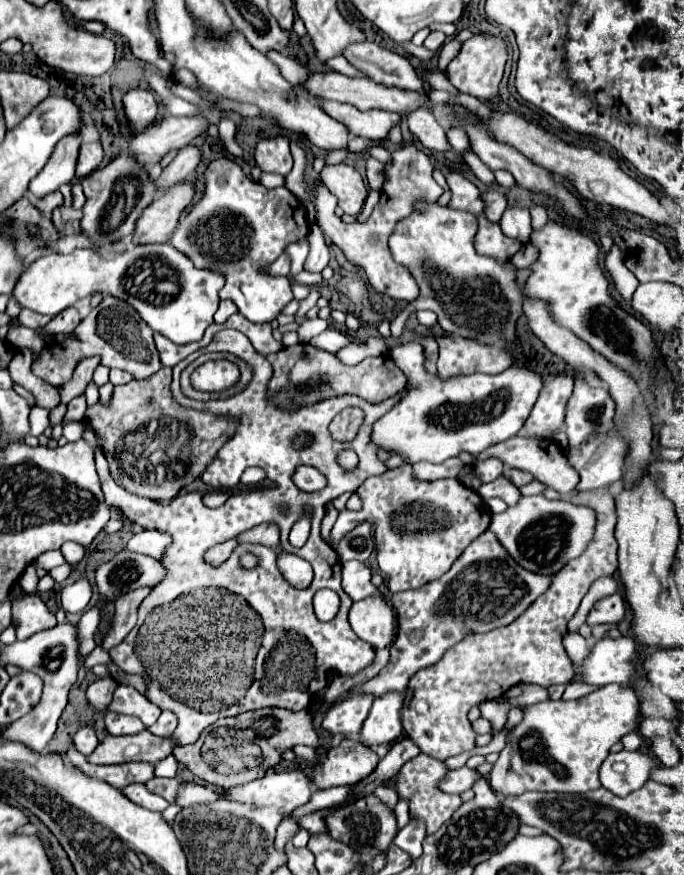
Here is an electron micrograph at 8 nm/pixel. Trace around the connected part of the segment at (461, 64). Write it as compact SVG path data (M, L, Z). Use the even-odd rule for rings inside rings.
M475 34L473 38L462 44L462 52L448 64L448 78L452 86L458 88L460 92L472 94L478 100L486 102L498 94L498 84L504 74L504 64L506 64L506 44L494 36Z

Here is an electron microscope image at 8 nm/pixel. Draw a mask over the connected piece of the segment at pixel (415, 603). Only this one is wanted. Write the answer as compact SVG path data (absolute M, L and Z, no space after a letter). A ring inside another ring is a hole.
M486 530L462 552L462 556L448 570L448 574L444 574L436 582L428 582L428 586L424 588L392 594L392 606L396 608L396 614L398 614L398 634L396 634L396 642L392 642L390 646L390 662L376 678L368 680L358 690L370 692L372 696L386 694L388 690L400 690L400 692L406 690L410 678L418 670L440 662L444 652L450 650L460 640L464 640L464 636L484 632L484 628L498 628L498 612L524 612L540 594L548 590L550 584L552 584L552 576L540 576L530 570L524 570L504 550L496 534L492 530Z

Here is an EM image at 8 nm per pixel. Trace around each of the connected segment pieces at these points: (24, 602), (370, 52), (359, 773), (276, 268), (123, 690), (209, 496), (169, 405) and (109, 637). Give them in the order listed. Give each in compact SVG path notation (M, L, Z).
M16 582L12 588L12 624L16 628L16 638L24 640L40 630L48 630L56 626L56 616L52 616L40 596L18 596L16 590L20 584Z
M376 42L348 46L344 56L352 66L364 70L378 84L426 94L424 80L414 72L410 62L404 56L380 48Z
M344 738L326 754L324 762L310 770L310 778L318 788L356 784L370 776L378 762L378 754L368 746L362 746L360 740Z
M282 254L272 264L264 266L264 274L270 274L270 276L288 276L290 274L290 256Z
M119 685L106 713L112 711L137 716L150 728L158 720L162 710L156 704L152 704L146 696L142 696L138 690L134 690L132 686Z
M208 492L203 496L203 502L208 507L219 507L230 497L228 492Z
M162 366L150 378L132 380L130 384L116 386L110 406L102 406L102 404L90 406L86 410L86 420L106 440L104 454L110 462L114 480L128 492L152 500L172 500L184 486L188 486L192 480L204 474L206 466L216 458L218 450L232 438L232 434L238 428L238 422L232 418L180 406L170 392L170 368L166 366Z
M142 586L136 588L128 594L122 594L114 604L116 604L116 614L112 620L112 630L108 630L108 634L104 634L102 638L102 646L106 650L110 650L112 646L116 646L134 626L138 620L138 606L144 600L146 594L152 592L152 586Z

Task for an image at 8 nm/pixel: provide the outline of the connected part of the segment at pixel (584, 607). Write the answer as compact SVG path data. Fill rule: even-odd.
M602 576L602 578L598 578L596 582L592 582L592 586L590 586L590 590L588 590L588 596L584 598L584 602L580 604L580 608L578 608L578 612L574 614L574 618L572 618L572 624L576 626L576 632L578 632L578 628L586 622L586 616L588 616L588 612L590 612L590 608L594 606L594 602L600 602L604 596L610 596L610 594L616 594L618 592L618 580L614 578L614 576Z

